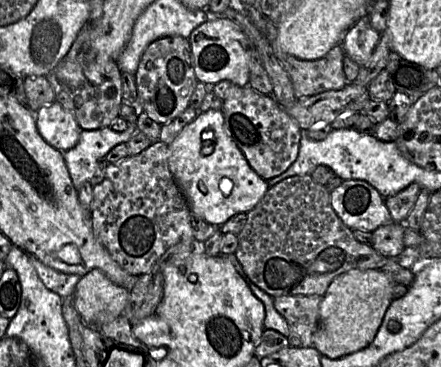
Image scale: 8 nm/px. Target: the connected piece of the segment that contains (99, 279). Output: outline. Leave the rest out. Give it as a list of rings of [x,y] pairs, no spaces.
[[[99,269],[80,277],[74,292],[75,307],[85,324],[100,327],[121,316],[130,290],[114,283]]]

